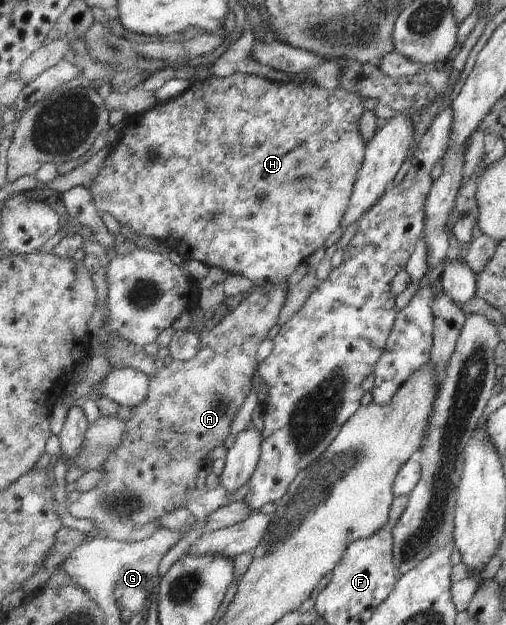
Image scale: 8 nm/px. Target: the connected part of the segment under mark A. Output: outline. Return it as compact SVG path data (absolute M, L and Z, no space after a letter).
M275 288L271 292L253 291L228 313L211 330L198 332L201 337L201 352L191 360L174 360L162 368L149 382L149 394L145 403L131 408L131 418L126 421L127 434L109 456L103 466L103 480L97 488L79 494L77 501L67 505L67 511L77 520L87 519L107 538L141 542L151 538L159 526L159 518L167 512L187 508L189 490L195 490L197 472L208 468L207 453L224 446L225 438L231 434L231 422L237 416L239 408L245 404L251 386L253 374L258 373L257 346L269 336L279 320L279 312L284 309L287 289Z

